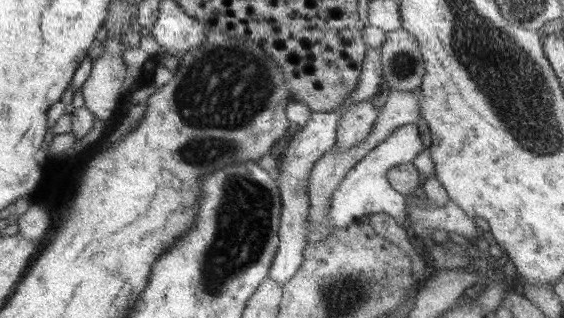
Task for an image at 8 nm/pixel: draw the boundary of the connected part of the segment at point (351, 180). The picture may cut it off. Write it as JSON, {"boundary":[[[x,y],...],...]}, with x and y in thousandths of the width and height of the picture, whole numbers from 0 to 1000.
{"boundary":[[[723,390],[702,403],[684,443],[663,462],[652,487],[645,491],[605,569],[599,594],[594,594],[589,629],[585,632],[585,682],[587,717],[606,720],[624,701],[635,701],[644,679],[660,676],[660,670],[688,670],[691,682],[702,692],[709,708],[716,701],[716,667],[723,657],[723,623],[702,601],[684,560],[684,541],[695,531],[699,519],[709,513],[732,509],[738,487],[752,475],[748,437],[745,437],[745,412],[739,390]]]}

